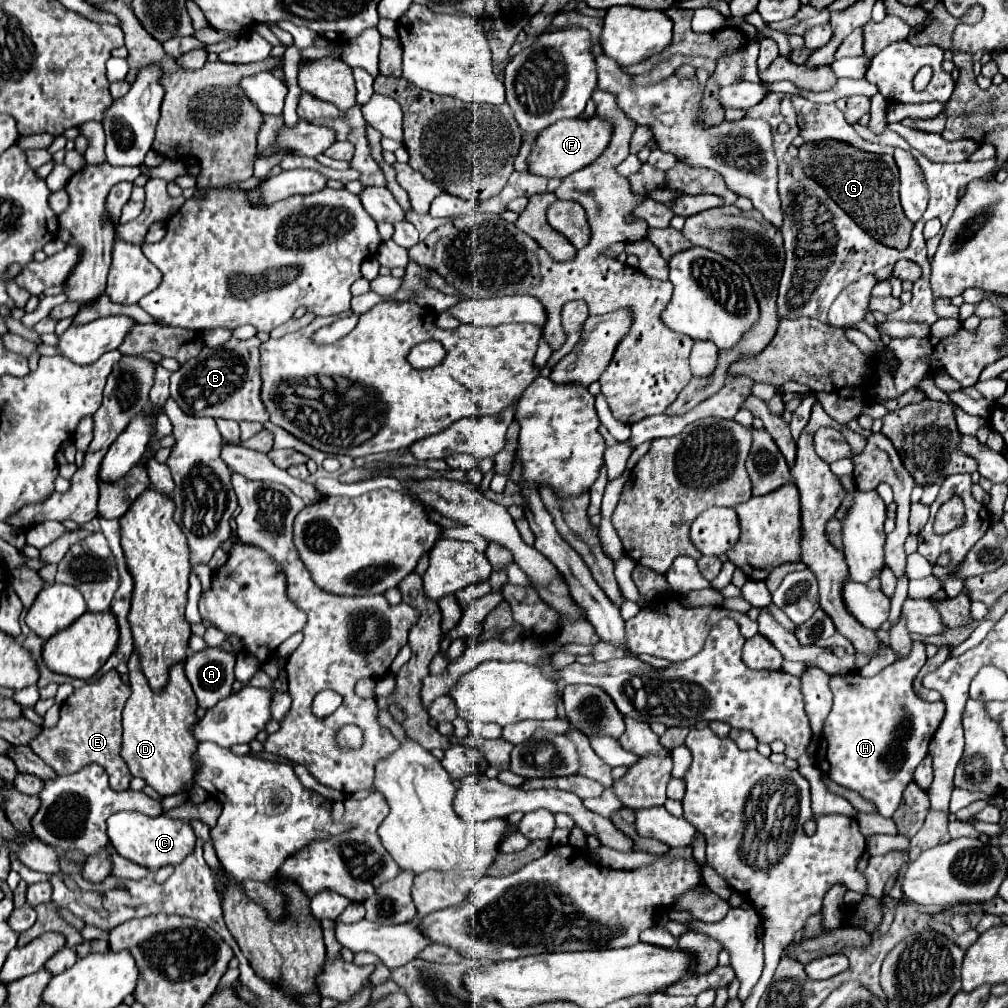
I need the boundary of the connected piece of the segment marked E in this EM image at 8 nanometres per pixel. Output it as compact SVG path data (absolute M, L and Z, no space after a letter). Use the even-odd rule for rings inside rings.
M108 671L106 675L102 675L92 685L88 683L82 689L76 689L64 701L56 727L54 729L42 729L30 741L30 749L46 765L50 765L56 771L56 775L70 775L70 773L76 773L90 763L98 763L108 773L110 787L114 791L128 789L132 775L130 775L124 759L120 759L122 709L124 709L124 703L128 701L128 697L130 697L130 685L120 679L118 671ZM58 749L62 749L66 753L66 761L56 757Z

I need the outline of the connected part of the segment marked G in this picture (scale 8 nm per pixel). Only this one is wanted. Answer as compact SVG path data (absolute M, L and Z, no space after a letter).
M838 141L804 143L800 147L800 161L804 171L816 179L830 197L876 241L906 249L910 243L912 223L906 219L898 199L898 167L892 155L872 155Z

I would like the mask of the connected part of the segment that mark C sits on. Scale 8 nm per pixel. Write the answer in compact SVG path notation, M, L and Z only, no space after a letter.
M124 811L120 815L112 815L108 819L108 843L110 847L122 855L124 859L142 865L150 871L160 869L164 865L178 865L182 863L182 859L186 855L192 853L192 847L196 845L196 835L192 831L192 827L184 821L178 819L170 819L166 815L160 817L148 817L148 815L140 815L136 811Z

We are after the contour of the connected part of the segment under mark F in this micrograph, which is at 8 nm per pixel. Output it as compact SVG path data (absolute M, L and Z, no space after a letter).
M598 115L590 119L576 117L576 119L556 121L536 137L536 151L532 151L532 173L548 179L550 177L564 179L574 171L580 171L586 165L590 165L594 159L598 159L602 151L608 147L610 139L612 139L612 125Z

